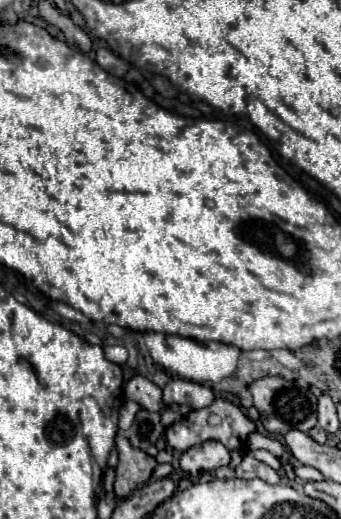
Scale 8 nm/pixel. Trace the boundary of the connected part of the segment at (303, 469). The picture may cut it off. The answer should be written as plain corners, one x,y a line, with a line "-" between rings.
296,466
294,472
296,472
298,478
302,478
302,480
306,480
306,482
310,482
310,480
314,480
314,482
324,480
324,476
322,476
316,468
312,468
312,466

